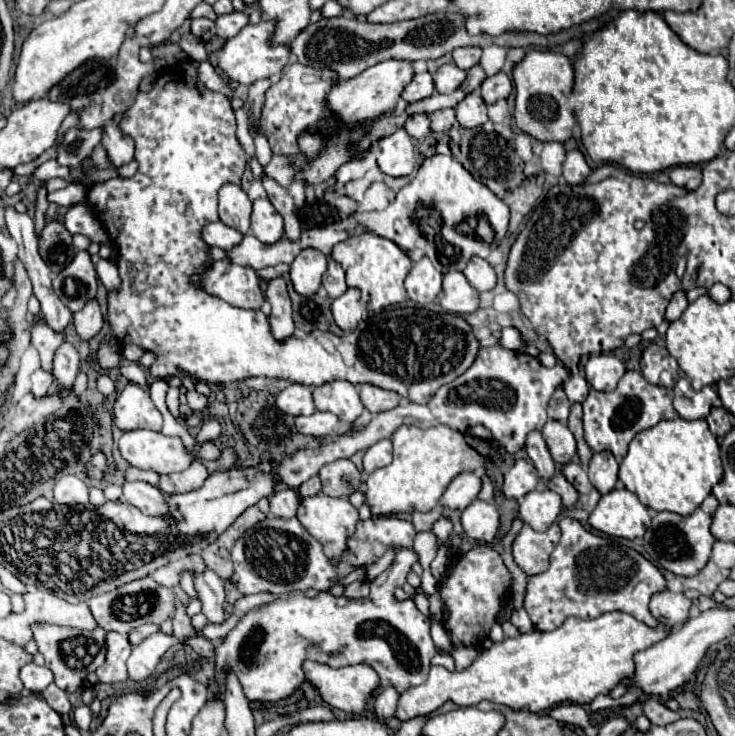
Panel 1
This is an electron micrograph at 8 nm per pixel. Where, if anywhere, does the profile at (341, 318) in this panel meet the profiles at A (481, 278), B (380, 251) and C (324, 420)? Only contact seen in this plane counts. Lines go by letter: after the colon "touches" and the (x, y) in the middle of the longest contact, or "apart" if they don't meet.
A: apart
B: touches (360, 294)
C: apart

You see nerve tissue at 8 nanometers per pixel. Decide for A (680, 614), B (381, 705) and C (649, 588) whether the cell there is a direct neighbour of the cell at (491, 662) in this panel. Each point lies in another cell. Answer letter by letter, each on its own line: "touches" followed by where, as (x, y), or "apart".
A: touches (664, 626)
B: touches (397, 705)
C: touches (597, 617)

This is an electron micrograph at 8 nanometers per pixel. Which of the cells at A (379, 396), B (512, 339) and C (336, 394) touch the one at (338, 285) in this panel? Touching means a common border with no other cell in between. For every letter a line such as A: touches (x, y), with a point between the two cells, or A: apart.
A: apart
B: apart
C: apart

